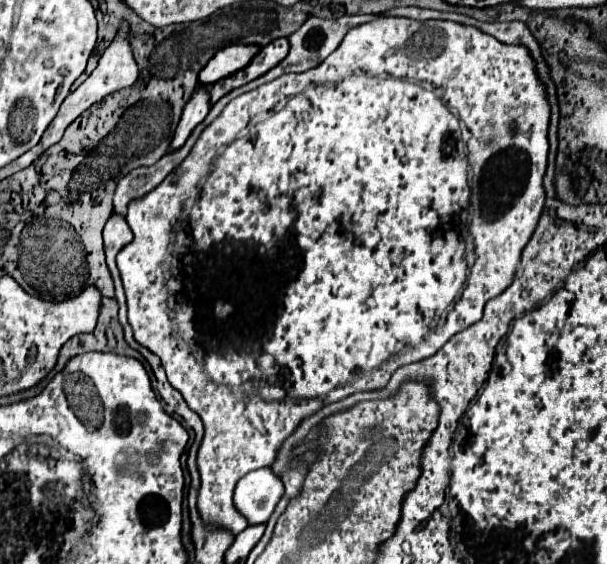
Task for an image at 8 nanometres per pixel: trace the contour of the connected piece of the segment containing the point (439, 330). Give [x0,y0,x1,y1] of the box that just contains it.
[118,16,550,534]

